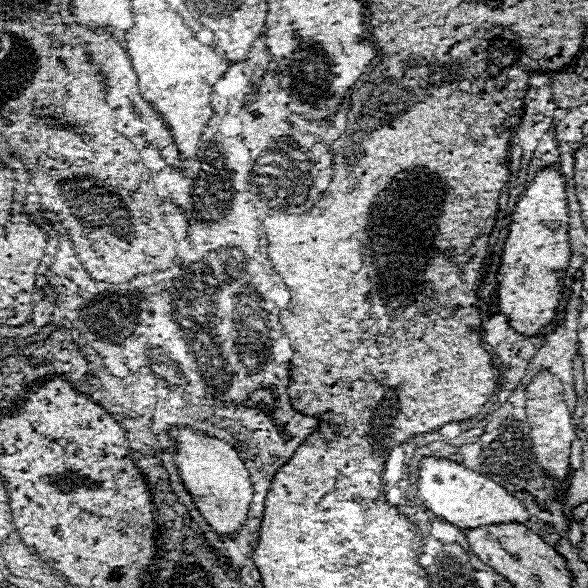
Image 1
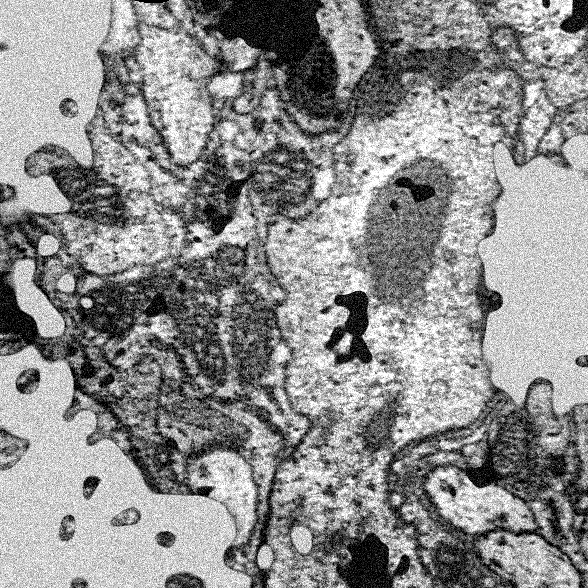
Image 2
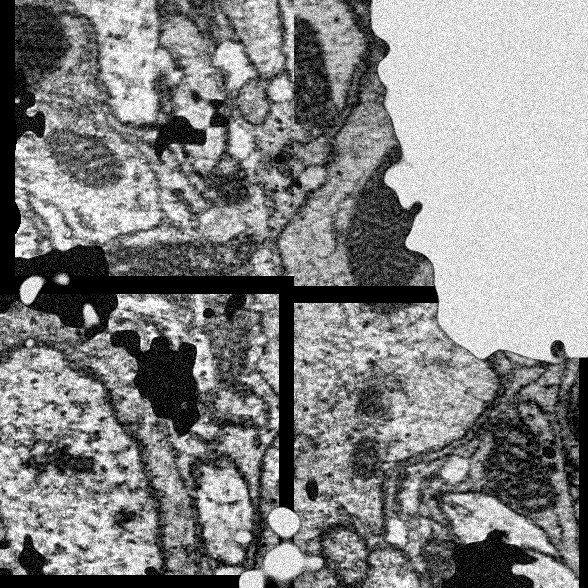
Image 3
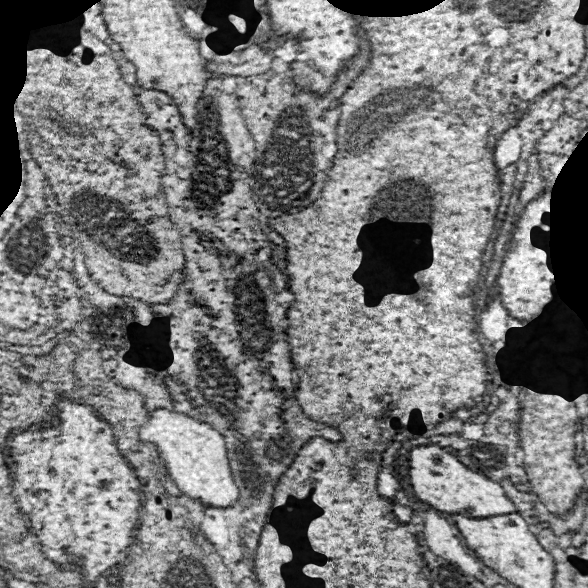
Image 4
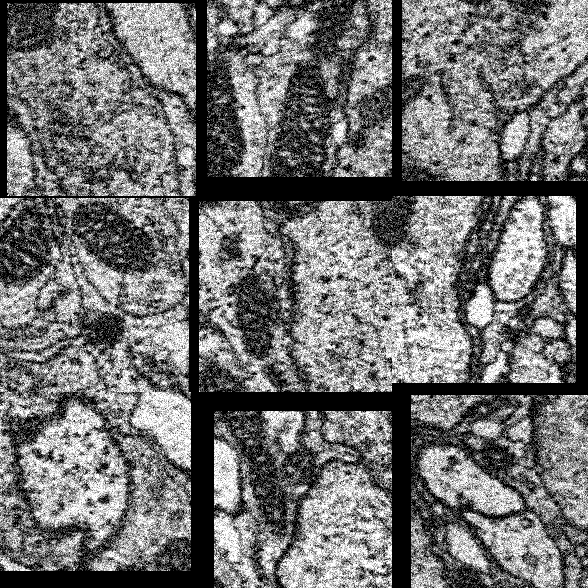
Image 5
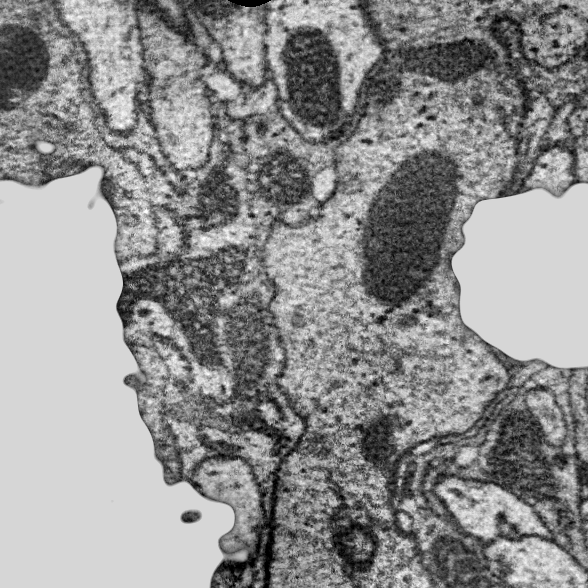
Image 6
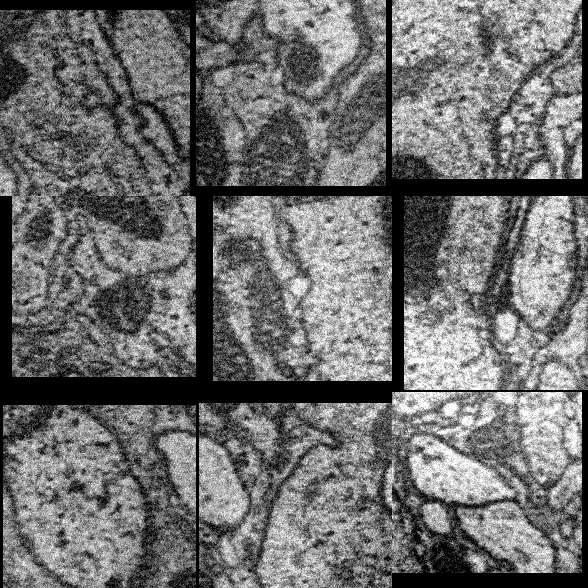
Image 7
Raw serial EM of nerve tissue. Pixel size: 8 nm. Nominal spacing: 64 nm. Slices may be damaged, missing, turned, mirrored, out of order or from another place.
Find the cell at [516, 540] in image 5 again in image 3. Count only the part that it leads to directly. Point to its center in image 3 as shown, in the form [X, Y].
[540, 587]

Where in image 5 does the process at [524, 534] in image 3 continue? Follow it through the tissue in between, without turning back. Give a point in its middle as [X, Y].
[452, 475]

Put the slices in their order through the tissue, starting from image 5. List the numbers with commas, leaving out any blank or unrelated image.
5, 4, 7, 1, 2, 6, 3

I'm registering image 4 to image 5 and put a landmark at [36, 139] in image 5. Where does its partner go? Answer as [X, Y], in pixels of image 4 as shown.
[30, 136]

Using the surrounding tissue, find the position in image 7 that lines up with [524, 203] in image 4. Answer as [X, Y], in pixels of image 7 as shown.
[535, 201]

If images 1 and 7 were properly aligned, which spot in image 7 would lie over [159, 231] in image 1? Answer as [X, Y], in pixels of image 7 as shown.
[171, 216]

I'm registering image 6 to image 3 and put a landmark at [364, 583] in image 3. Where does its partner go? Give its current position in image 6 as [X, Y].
[374, 574]

